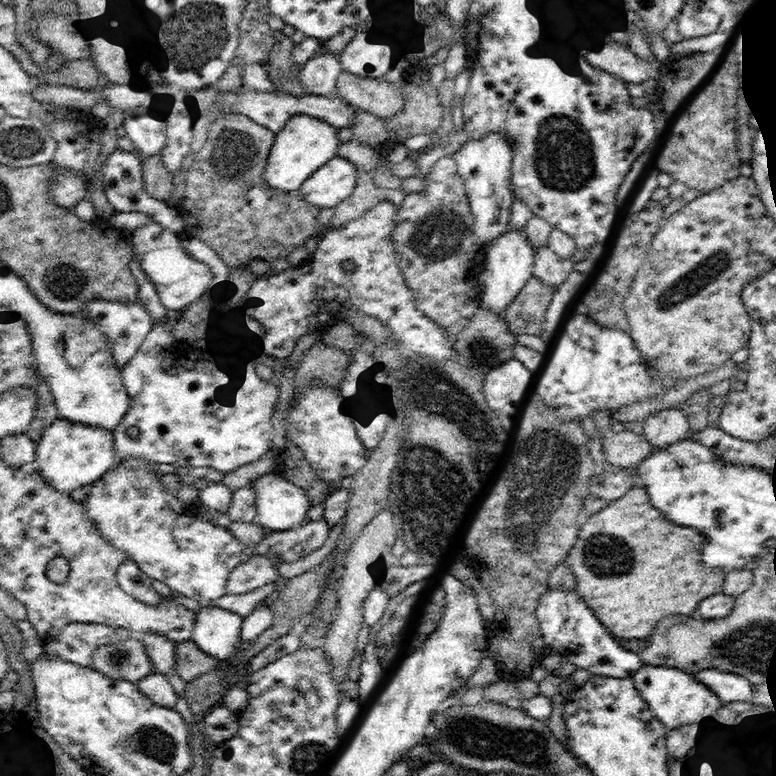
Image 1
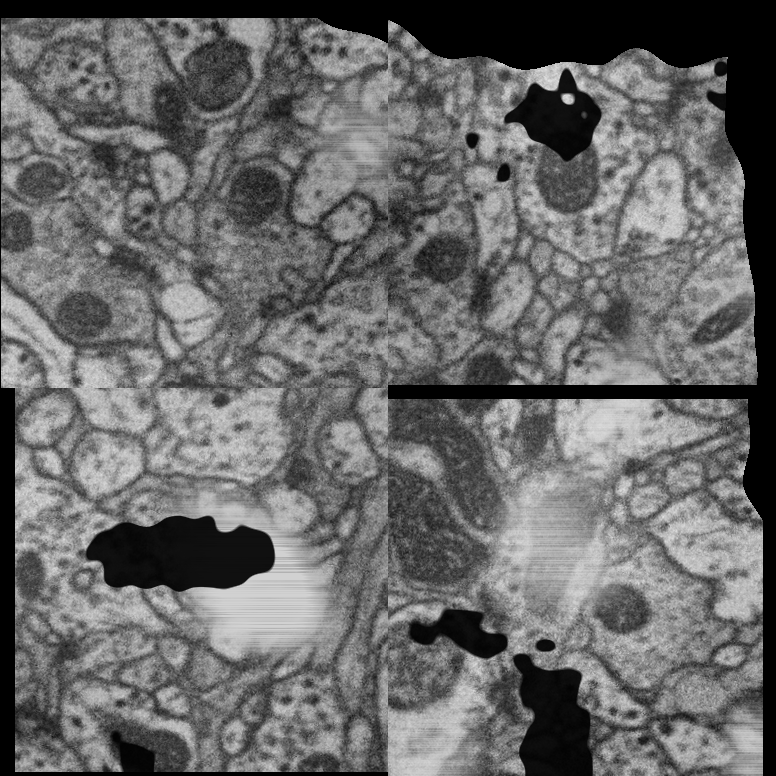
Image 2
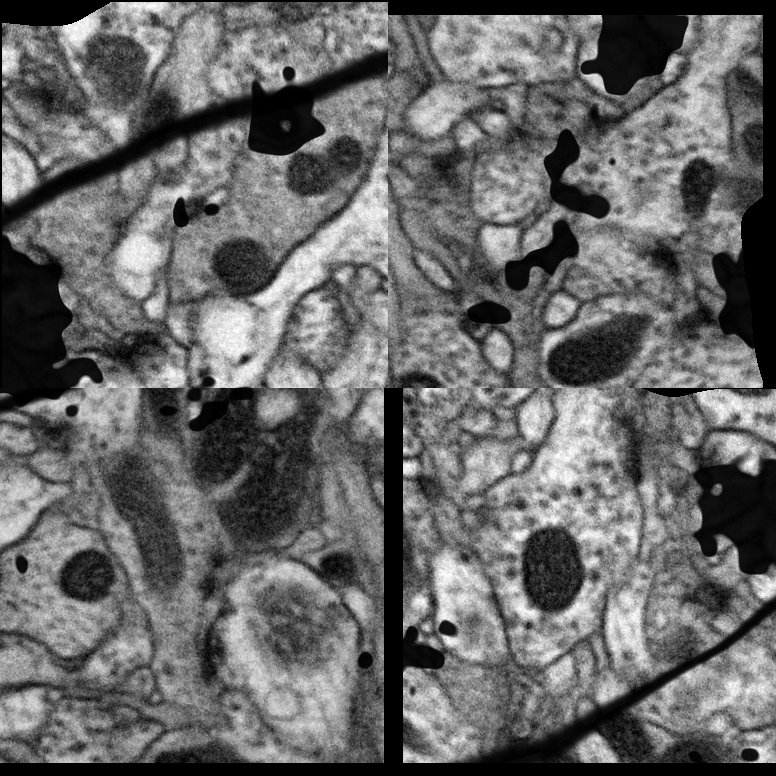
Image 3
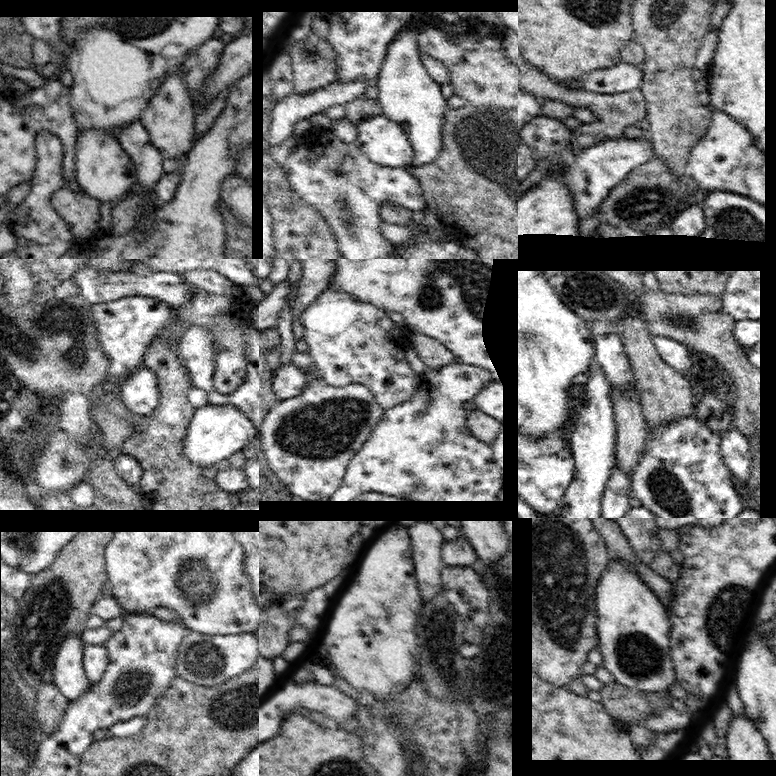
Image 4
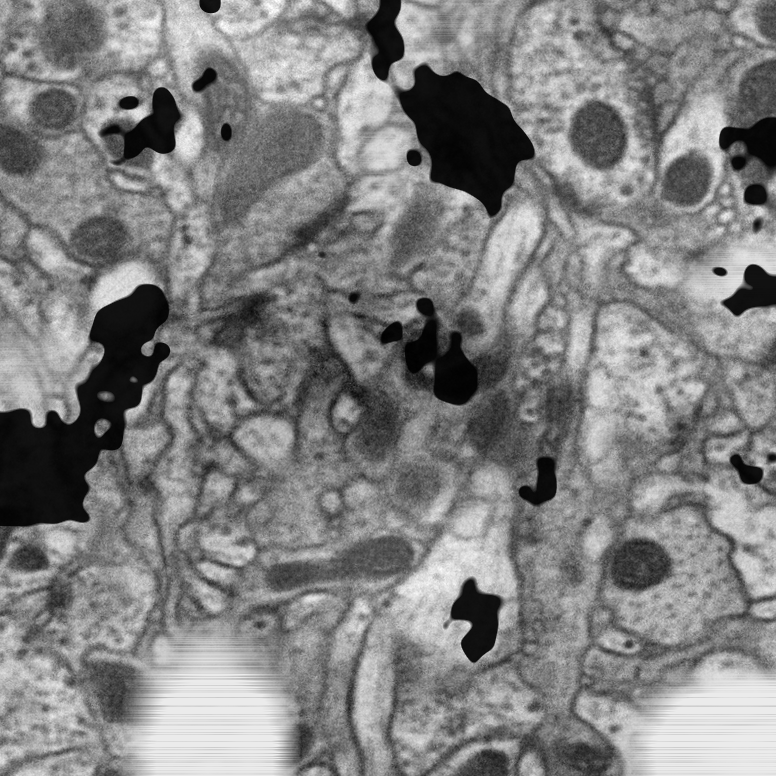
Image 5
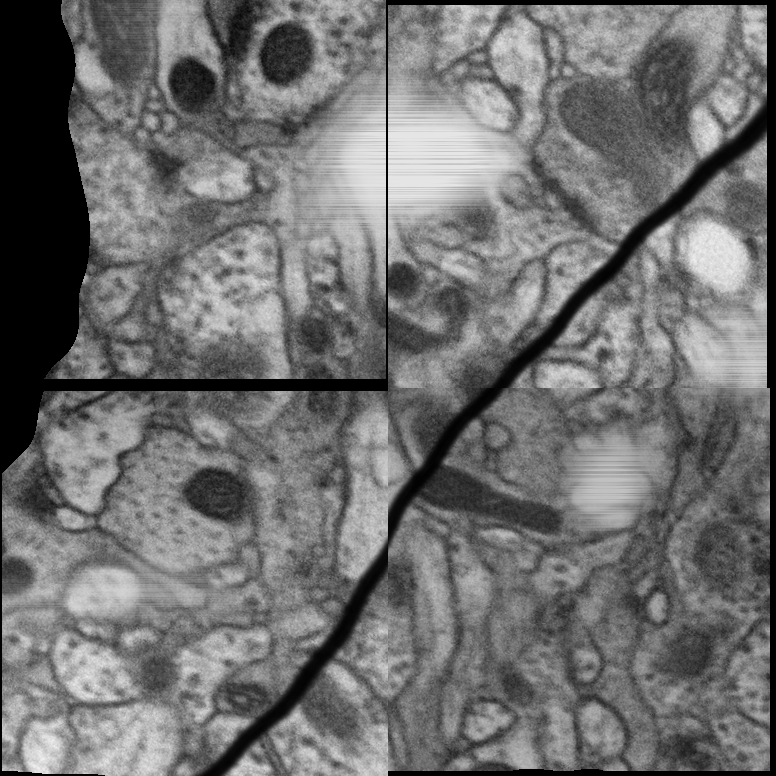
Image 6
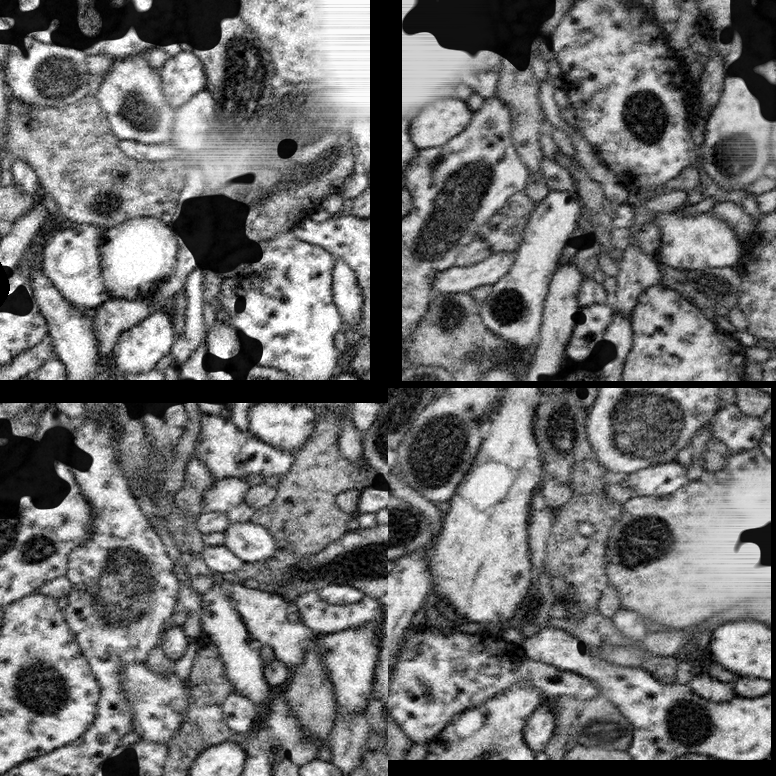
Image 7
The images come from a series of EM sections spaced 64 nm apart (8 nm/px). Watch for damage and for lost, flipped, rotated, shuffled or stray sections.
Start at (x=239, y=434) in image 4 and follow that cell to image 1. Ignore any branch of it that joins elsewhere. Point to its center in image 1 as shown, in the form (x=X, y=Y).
(x=279, y=506)

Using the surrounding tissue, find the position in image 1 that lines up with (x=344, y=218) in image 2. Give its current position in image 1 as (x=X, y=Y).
(x=327, y=179)

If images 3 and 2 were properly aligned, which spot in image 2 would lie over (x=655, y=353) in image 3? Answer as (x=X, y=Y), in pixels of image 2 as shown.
(x=79, y=745)

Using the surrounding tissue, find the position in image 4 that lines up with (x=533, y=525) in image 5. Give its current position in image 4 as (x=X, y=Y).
(x=457, y=758)

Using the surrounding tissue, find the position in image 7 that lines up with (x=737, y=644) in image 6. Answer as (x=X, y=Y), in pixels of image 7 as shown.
(x=93, y=669)

